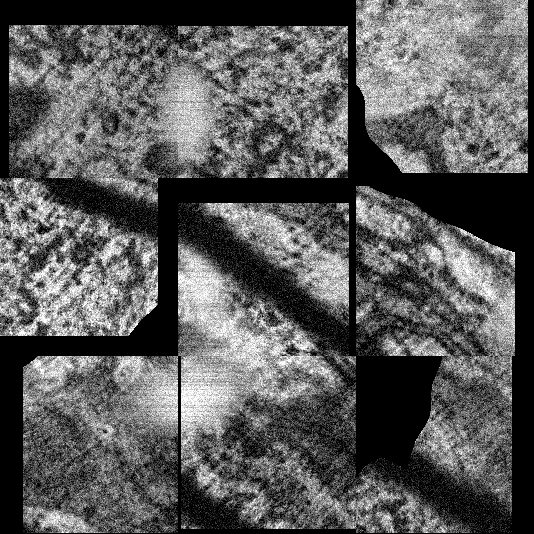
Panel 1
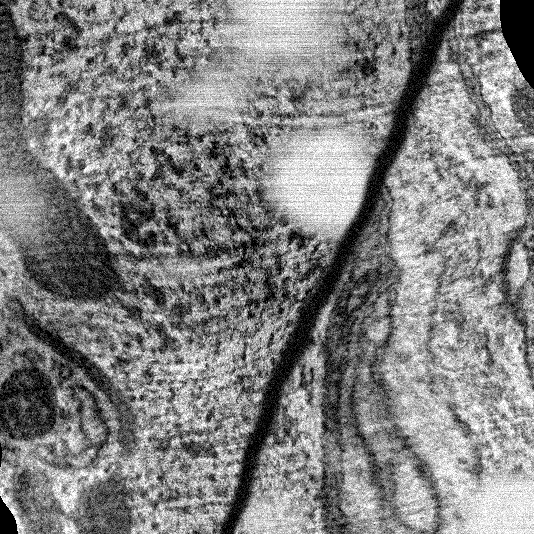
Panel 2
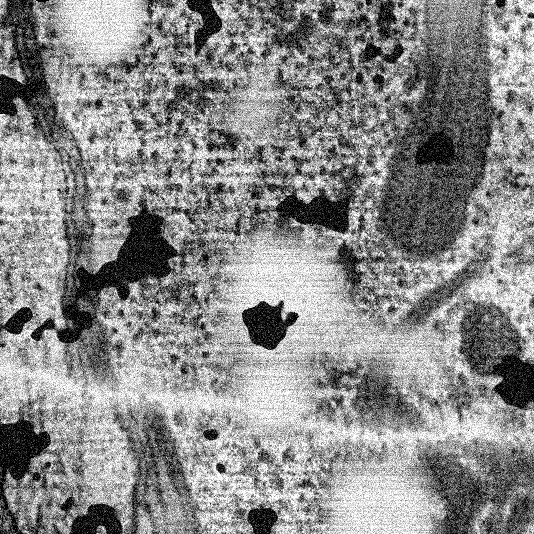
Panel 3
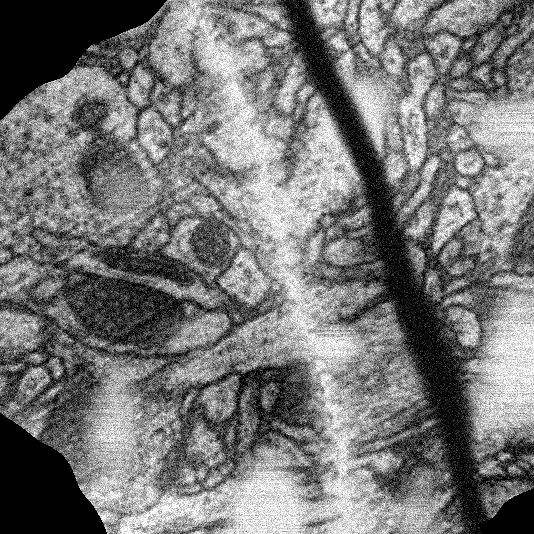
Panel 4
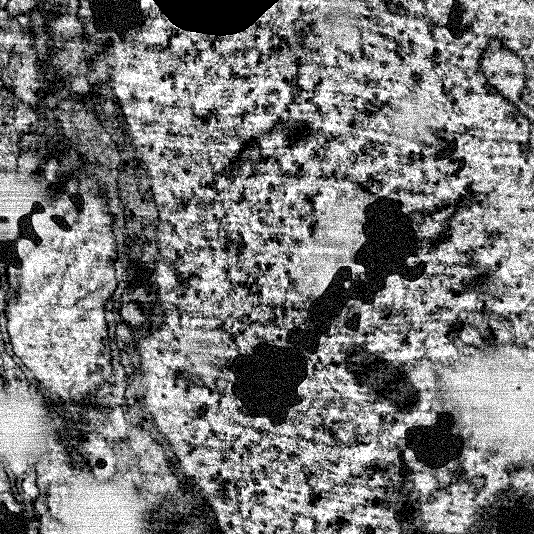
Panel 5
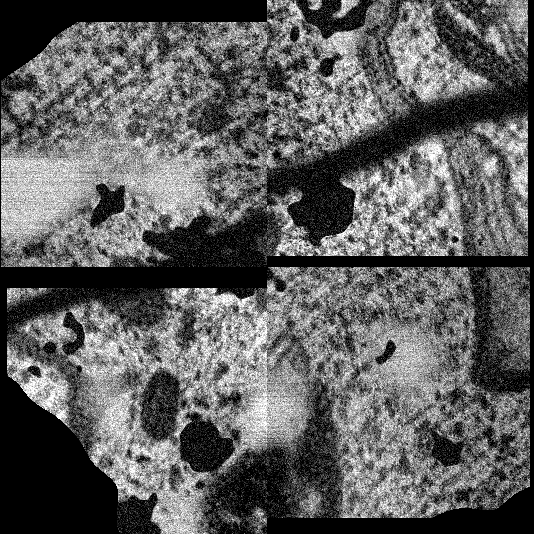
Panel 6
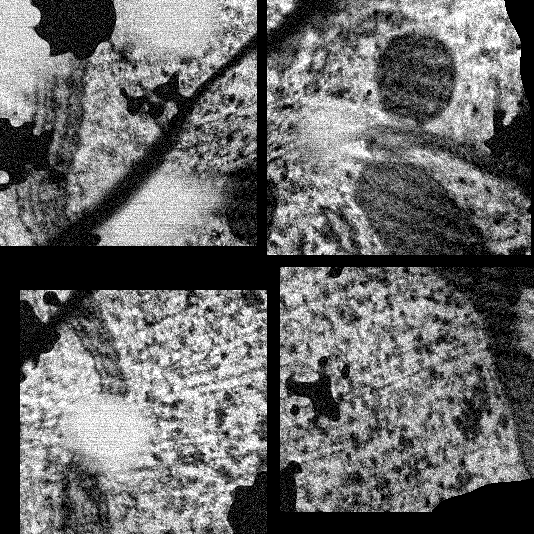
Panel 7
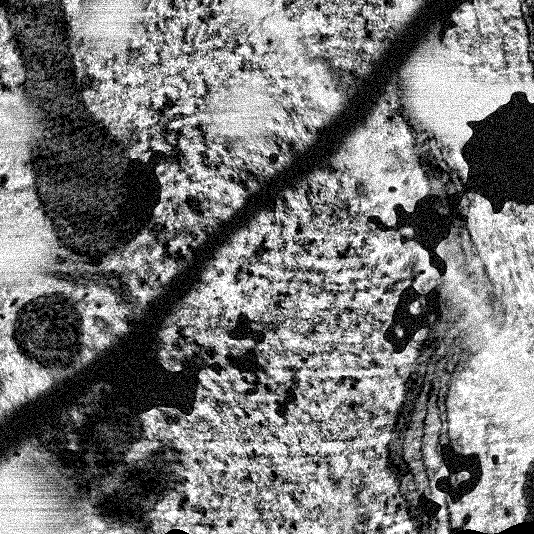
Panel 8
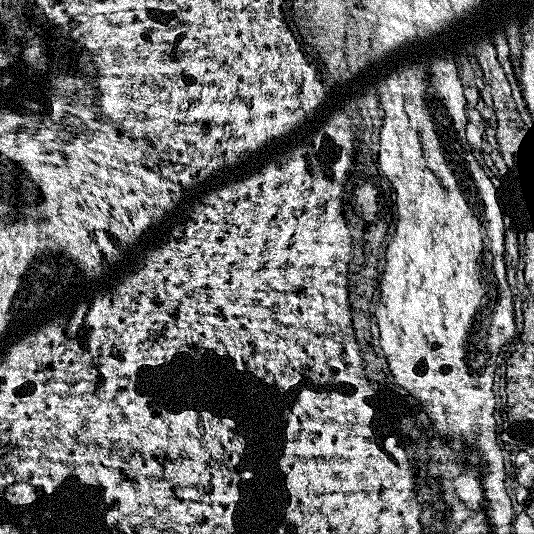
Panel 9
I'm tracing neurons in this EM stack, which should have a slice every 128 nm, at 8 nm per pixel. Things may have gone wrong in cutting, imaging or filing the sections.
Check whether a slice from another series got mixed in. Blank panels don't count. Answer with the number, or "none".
4

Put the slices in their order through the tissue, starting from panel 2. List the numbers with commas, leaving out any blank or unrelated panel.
2, 3, 8, 7, 9, 6, 5, 1

